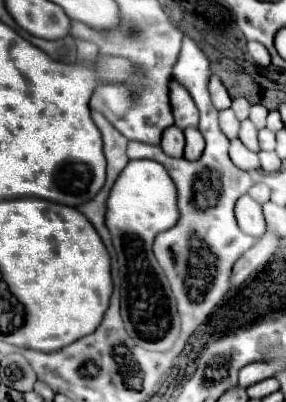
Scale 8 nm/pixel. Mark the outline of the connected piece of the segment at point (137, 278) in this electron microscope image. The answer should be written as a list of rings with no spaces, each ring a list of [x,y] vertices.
[[[150,159],[130,161],[110,191],[106,227],[112,233],[120,263],[120,303],[124,327],[130,339],[148,351],[168,351],[180,335],[180,317],[176,311],[176,299],[170,291],[170,283],[158,261],[150,257],[154,237],[164,229],[174,227],[178,217],[178,193],[166,167]]]

